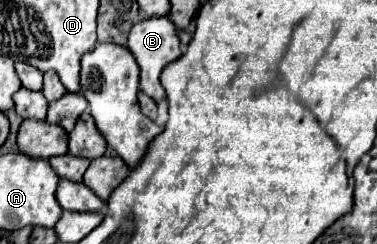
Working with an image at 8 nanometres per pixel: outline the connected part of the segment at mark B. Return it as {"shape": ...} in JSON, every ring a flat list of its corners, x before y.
{"shape":[[167,16,139,20,139,22,131,28,131,32,129,32,127,48,133,52,133,56,135,56,137,64,139,64,139,70,141,70,141,76,139,76,139,90,145,92,147,96,151,96,155,102,165,100,165,90,161,88,159,76,161,76,161,72,163,72,163,68,165,68,167,64,171,64,173,60,177,60,177,58,181,56,181,50,179,50,179,36,177,36,175,24,173,24]]}

